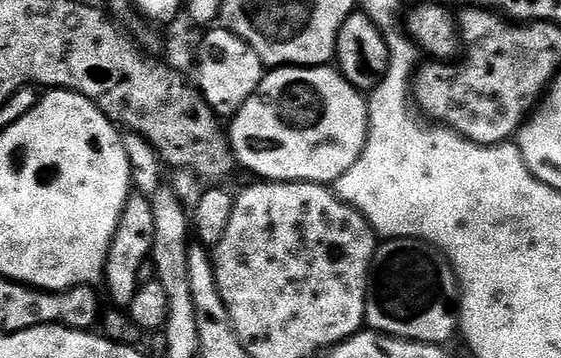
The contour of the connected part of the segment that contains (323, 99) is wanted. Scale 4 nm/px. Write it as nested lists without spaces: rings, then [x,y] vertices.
[[[330,65],[321,67],[280,67],[263,74],[260,85],[228,123],[230,147],[235,160],[262,181],[279,183],[324,183],[332,185],[364,153],[370,124],[370,104],[367,96],[358,91]]]

